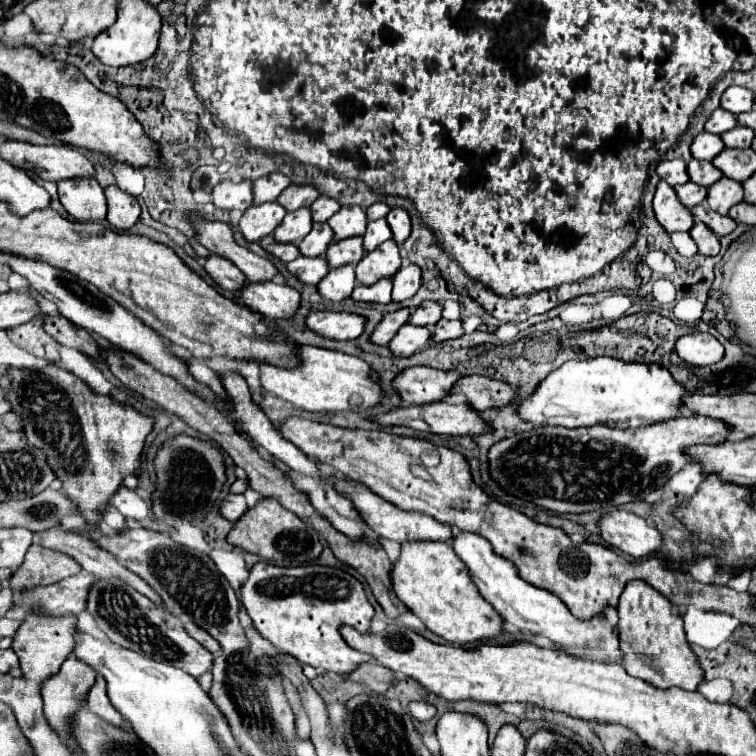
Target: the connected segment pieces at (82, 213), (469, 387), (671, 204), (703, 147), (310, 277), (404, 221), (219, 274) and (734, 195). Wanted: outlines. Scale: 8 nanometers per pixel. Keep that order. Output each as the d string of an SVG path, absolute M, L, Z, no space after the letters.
M94 176L60 180L58 196L66 212L76 220L104 220L106 218L106 196Z
M472 374L472 376L464 376L454 386L454 394L464 394L472 408L484 412L486 408L504 408L508 404L514 404L518 390L506 382Z
M660 180L658 188L656 188L654 214L656 214L656 220L668 232L676 232L676 230L686 230L688 232L694 226L694 216L680 202L680 198L674 192L674 188L670 184L666 184L664 180Z
M702 132L692 142L692 156L698 160L712 160L716 154L720 154L724 148L724 142L718 134Z
M298 256L294 262L288 262L286 264L288 272L298 276L302 282L306 284L318 284L326 272L328 272L328 262L326 258L318 256L318 258L306 258L306 256Z
M392 208L386 216L386 222L390 224L390 230L392 230L392 238L402 244L408 236L410 236L410 214L402 208Z
M212 254L206 260L204 268L214 278L214 282L218 282L224 290L230 290L230 292L238 292L248 282L246 276L230 260L226 260L222 256L216 256L216 254Z
M720 178L718 182L714 182L710 188L708 188L708 206L712 208L712 210L716 210L716 212L720 212L720 214L728 214L728 210L730 210L730 206L734 206L734 204L738 204L738 202L742 202L742 184L740 182L736 182L736 180L732 180L732 178Z

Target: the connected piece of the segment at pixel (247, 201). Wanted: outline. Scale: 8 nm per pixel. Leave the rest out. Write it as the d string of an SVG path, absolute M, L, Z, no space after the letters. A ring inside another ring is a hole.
M222 180L212 190L212 202L224 210L246 210L254 202L252 180Z

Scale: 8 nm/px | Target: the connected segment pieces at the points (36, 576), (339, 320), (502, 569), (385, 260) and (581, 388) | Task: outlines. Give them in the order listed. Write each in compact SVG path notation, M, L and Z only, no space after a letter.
M32 544L26 552L24 562L12 572L12 590L15 603L20 602L18 592L26 586L48 586L60 582L68 576L74 576L82 570L82 566L68 554L44 548L40 544Z
M310 312L306 320L308 328L332 338L332 340L354 340L366 328L366 318L352 312Z
M450 526L450 528L454 534L452 536L454 552L466 564L466 568L470 572L470 580L474 582L474 586L478 588L482 598L488 600L506 622L510 622L522 630L530 630L532 634L546 636L556 646L560 646L568 656L604 662L604 664L622 662L624 652L620 650L620 632L618 632L618 628L610 626L604 616L596 614L590 620L574 618L570 614L570 610L562 604L562 600L558 600L554 594L522 580L518 576L518 572L514 570L514 566L510 566L510 562L506 562L504 558L498 558L492 552L492 546L486 538L482 538L480 534L462 532L456 526Z
M386 240L356 264L356 280L360 284L374 284L378 278L392 278L400 268L400 252L394 240Z
M610 356L570 360L548 374L532 398L518 404L518 412L534 426L558 424L566 428L606 424L610 428L650 426L680 416L688 390L660 364L624 362Z

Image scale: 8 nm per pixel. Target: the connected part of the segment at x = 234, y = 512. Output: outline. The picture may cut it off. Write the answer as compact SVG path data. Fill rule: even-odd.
M228 494L222 504L220 504L220 512L226 520L230 522L236 522L240 520L240 516L248 510L248 504L246 504L246 498L244 494Z

